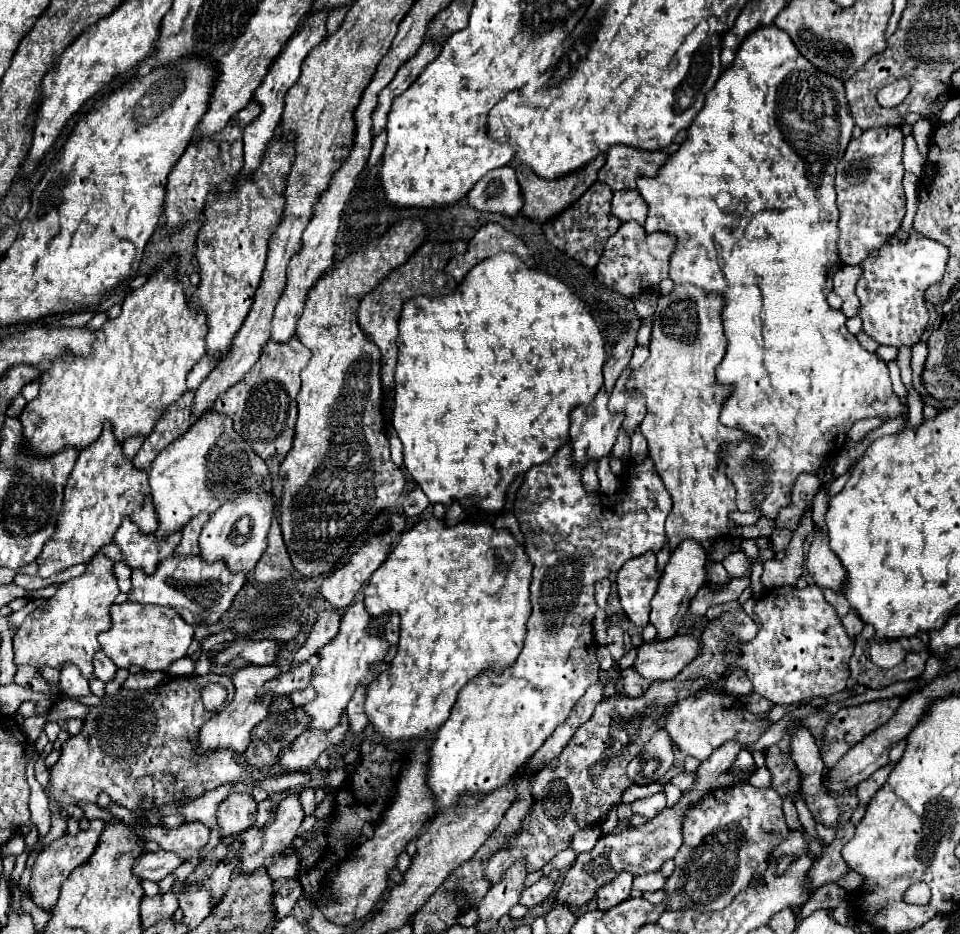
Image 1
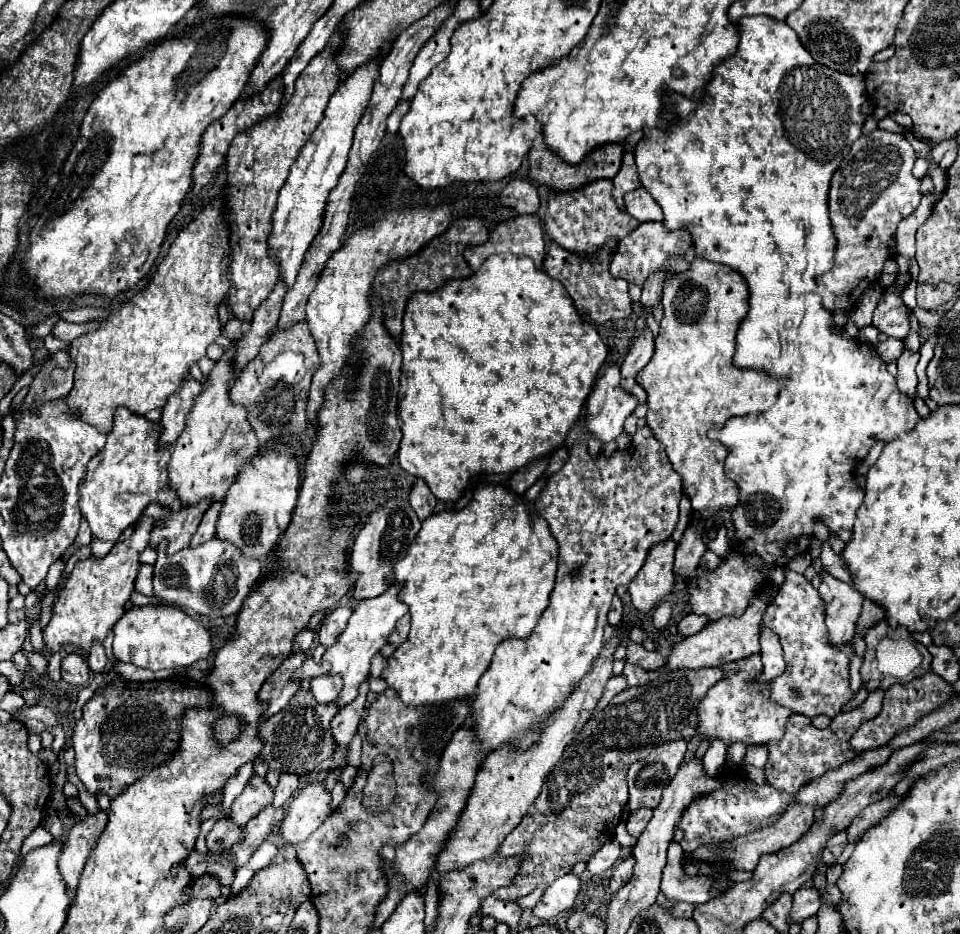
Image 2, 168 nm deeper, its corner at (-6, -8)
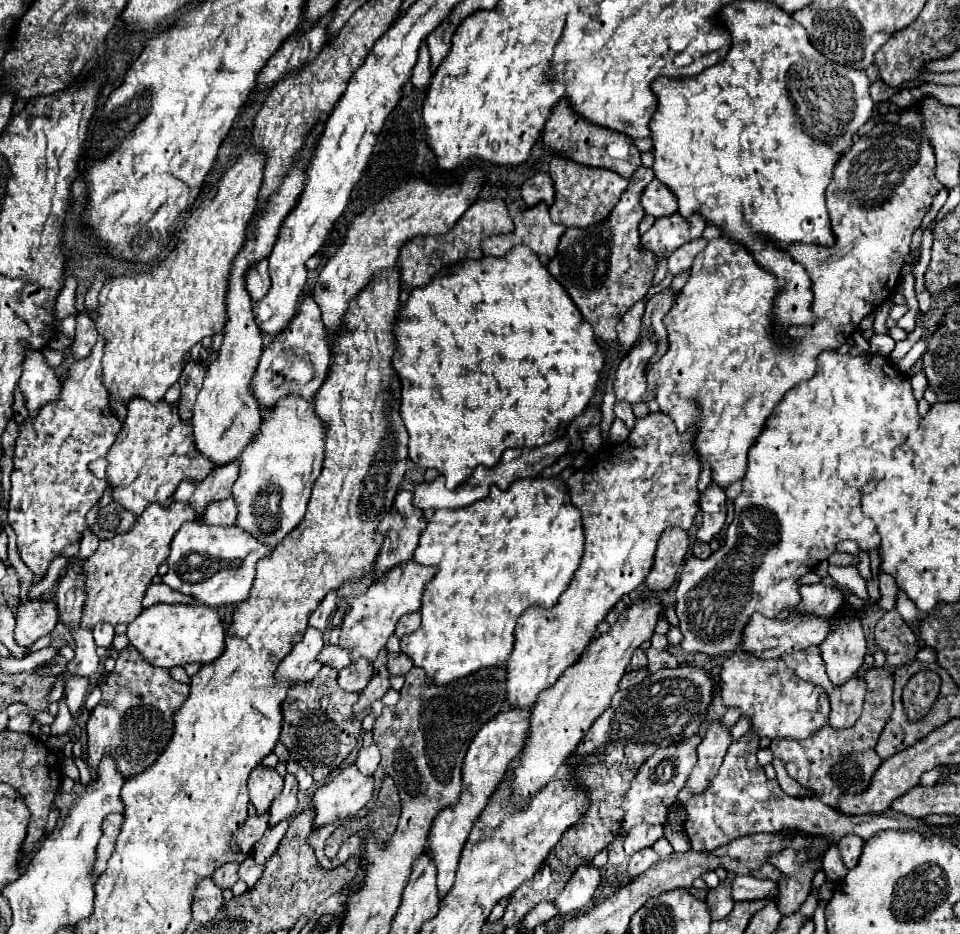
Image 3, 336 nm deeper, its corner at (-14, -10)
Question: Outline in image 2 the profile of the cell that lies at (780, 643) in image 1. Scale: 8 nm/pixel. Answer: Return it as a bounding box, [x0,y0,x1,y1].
[764,567,854,717]

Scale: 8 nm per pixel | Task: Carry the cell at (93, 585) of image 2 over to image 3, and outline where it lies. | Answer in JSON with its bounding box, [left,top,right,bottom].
[82,501,196,629]

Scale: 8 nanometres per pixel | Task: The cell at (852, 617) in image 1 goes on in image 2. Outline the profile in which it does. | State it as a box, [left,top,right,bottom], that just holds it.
[858,599,884,635]

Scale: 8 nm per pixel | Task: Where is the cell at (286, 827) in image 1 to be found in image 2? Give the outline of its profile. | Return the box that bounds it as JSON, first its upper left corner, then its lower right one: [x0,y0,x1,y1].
[278,783,330,845]

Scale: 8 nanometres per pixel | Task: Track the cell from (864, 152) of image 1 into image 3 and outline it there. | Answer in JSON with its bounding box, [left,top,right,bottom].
[648,105,944,487]

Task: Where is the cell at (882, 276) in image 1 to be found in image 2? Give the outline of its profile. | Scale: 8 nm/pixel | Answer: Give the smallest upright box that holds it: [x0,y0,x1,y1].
[872,291,910,339]

